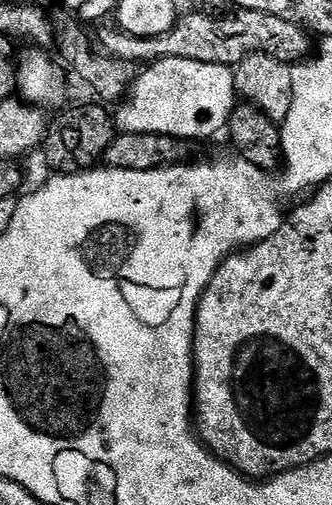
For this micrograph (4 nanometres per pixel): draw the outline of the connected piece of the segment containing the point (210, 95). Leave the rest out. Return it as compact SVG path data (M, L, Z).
M163 57L161 61L151 62L145 69L148 70L141 77L139 74L133 80L126 100L119 106L121 109L114 113L114 125L120 133L153 133L154 135L187 139L192 142L200 141L203 137L214 136L223 125L225 128L231 122L232 110L238 105L238 94L236 92L236 75L229 66L198 63L194 59Z

